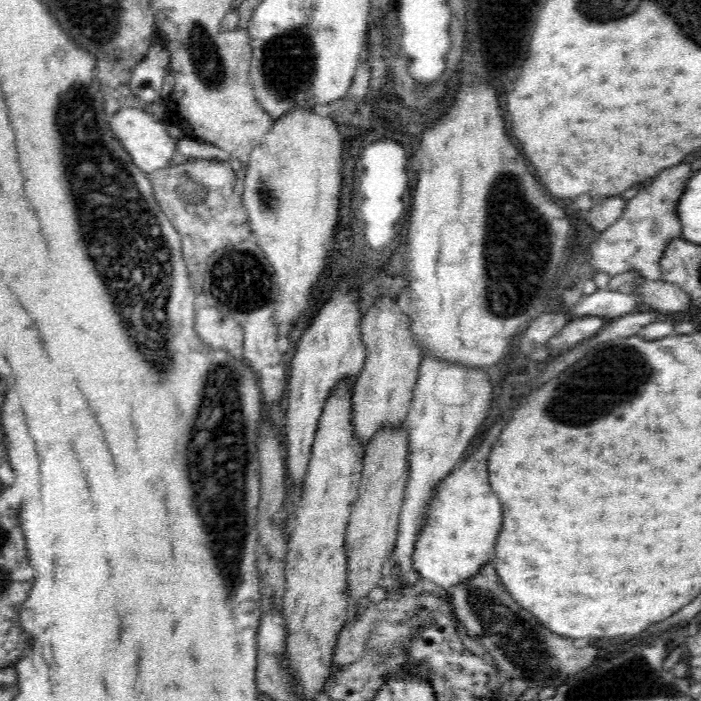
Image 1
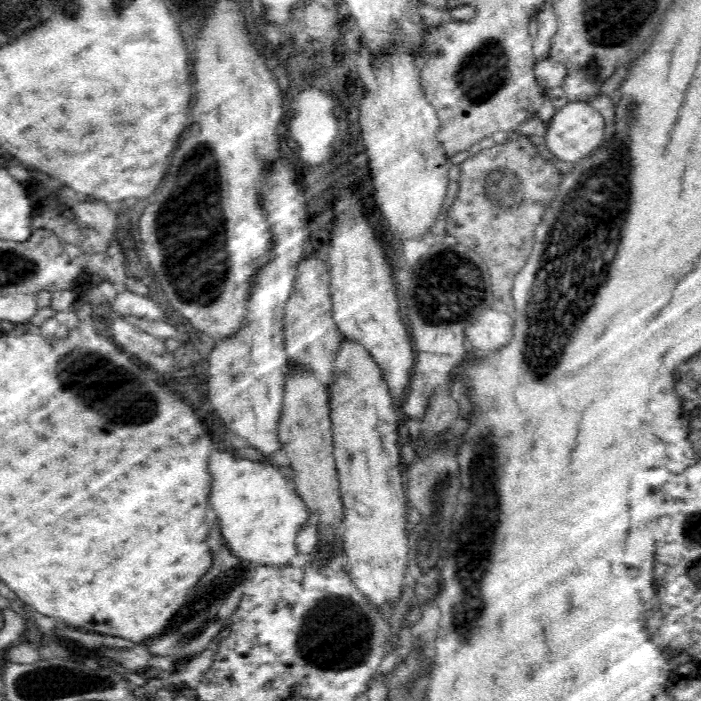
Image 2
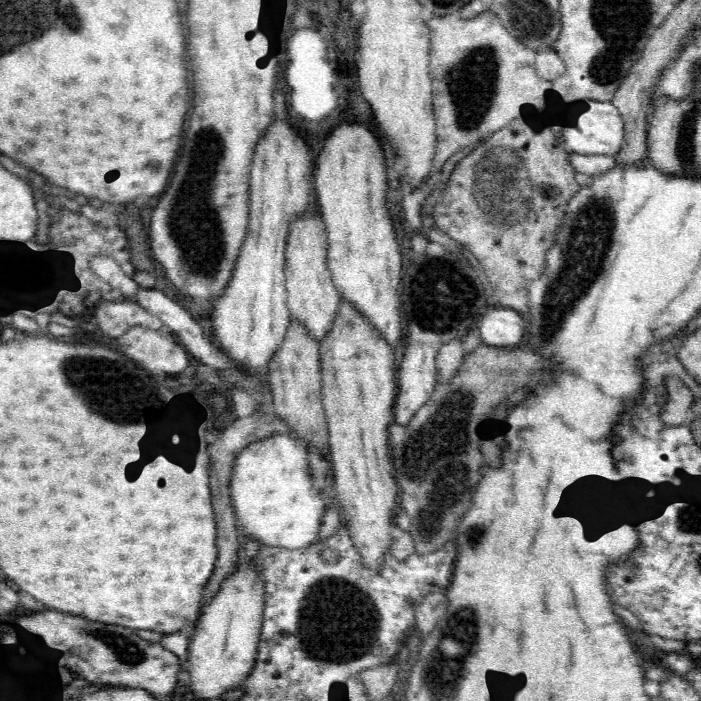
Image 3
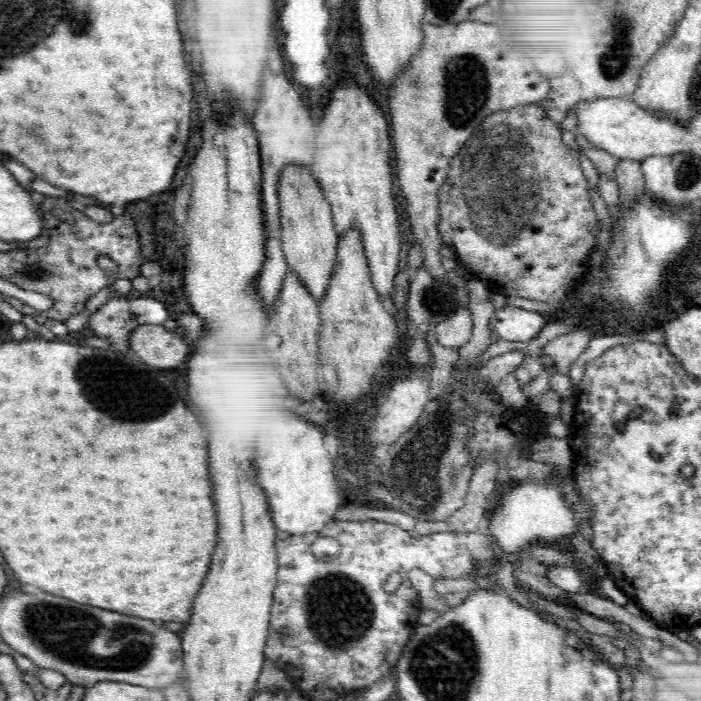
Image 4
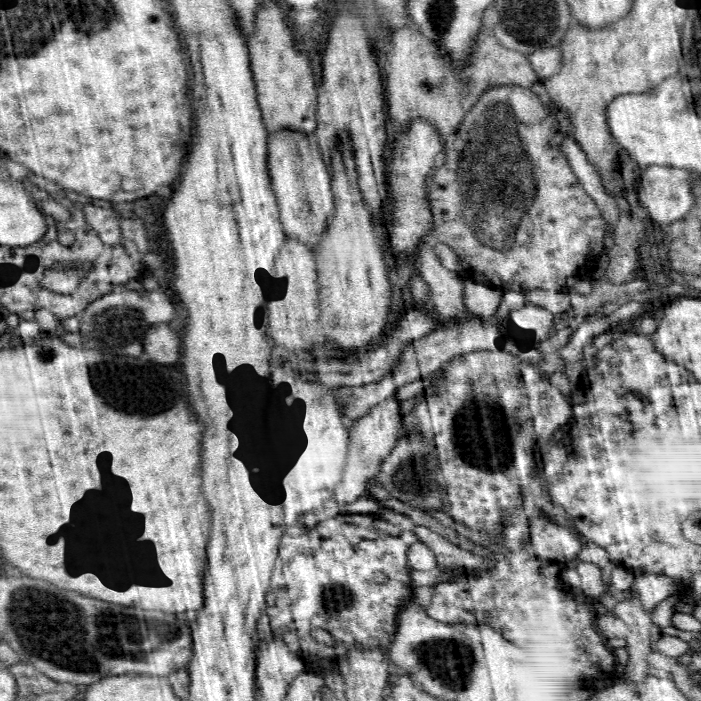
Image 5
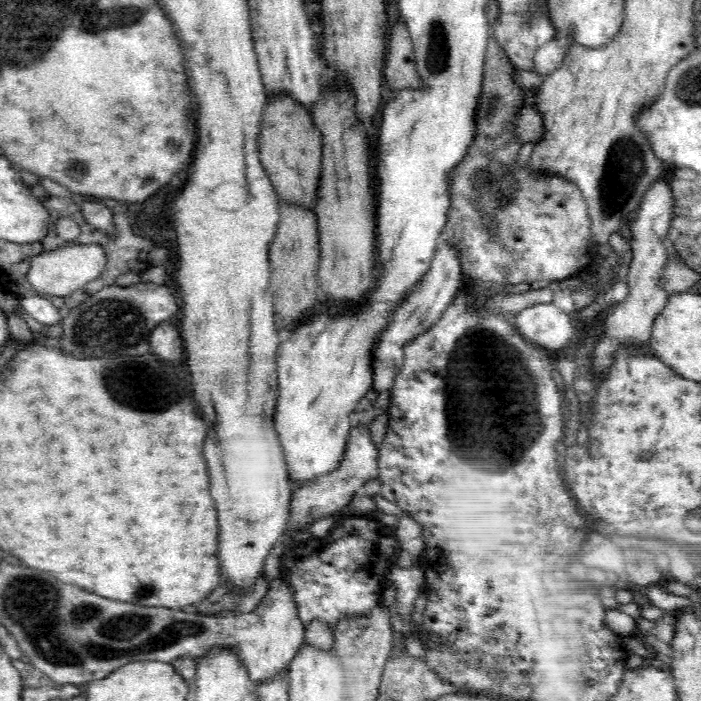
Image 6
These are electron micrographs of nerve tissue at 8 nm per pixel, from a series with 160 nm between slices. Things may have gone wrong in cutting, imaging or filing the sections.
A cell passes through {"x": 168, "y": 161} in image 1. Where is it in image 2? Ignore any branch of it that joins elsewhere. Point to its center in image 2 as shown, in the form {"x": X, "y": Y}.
{"x": 577, "y": 129}

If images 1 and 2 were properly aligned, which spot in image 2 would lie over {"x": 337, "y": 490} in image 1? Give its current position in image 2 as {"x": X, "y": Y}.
{"x": 363, "y": 490}

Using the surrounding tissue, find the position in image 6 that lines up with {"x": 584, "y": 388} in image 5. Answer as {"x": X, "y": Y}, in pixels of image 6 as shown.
{"x": 584, "y": 388}

